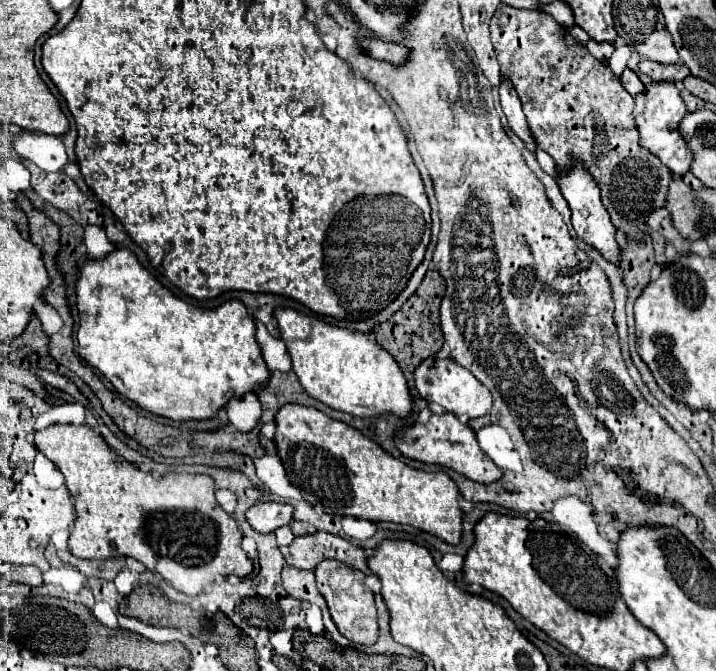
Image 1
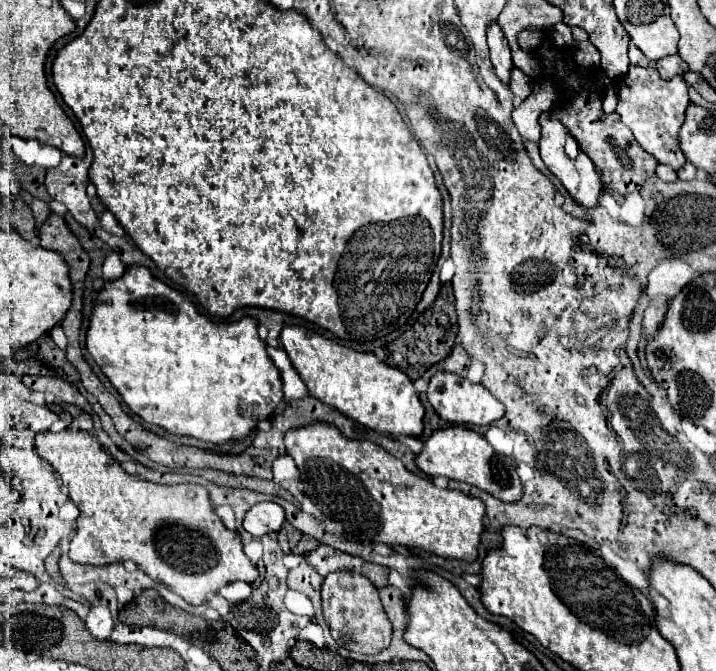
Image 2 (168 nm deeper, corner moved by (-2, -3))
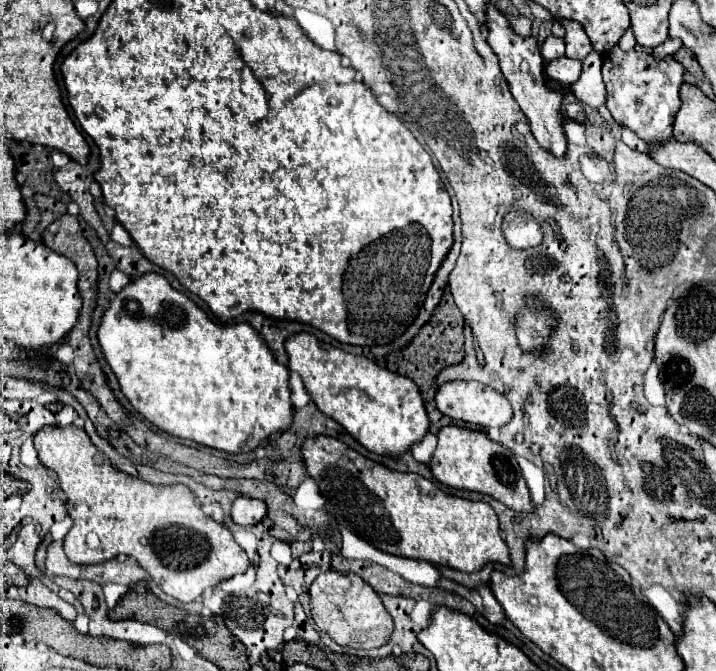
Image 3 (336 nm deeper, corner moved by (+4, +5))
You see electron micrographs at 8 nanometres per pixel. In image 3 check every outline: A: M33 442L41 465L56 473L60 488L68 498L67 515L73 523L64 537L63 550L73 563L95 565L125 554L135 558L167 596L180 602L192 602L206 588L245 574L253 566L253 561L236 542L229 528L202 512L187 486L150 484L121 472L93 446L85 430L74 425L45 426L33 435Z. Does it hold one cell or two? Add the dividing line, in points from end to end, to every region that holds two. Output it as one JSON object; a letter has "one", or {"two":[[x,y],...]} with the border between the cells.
{"A":"one"}

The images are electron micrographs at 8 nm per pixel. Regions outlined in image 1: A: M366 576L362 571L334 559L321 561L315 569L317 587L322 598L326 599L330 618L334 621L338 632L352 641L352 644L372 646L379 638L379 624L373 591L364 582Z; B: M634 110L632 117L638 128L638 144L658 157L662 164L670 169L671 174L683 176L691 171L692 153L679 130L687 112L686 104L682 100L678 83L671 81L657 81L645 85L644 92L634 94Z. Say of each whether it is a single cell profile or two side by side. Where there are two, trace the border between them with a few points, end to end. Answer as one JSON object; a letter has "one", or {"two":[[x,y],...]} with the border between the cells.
{"A":"one","B":"one"}

